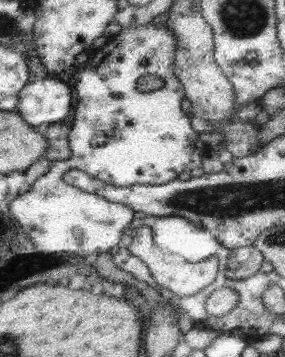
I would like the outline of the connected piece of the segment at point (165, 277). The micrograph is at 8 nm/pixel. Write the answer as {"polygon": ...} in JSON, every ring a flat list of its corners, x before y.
{"polygon":[[142,225,137,228,129,245,127,246,132,255,138,257,144,264,147,265,151,276,168,291,182,298,193,296,206,289,217,279,218,276,218,256,211,256,204,261,197,263,187,262,184,258,178,255,164,252,156,242,154,242,154,234,152,228,147,225]]}

